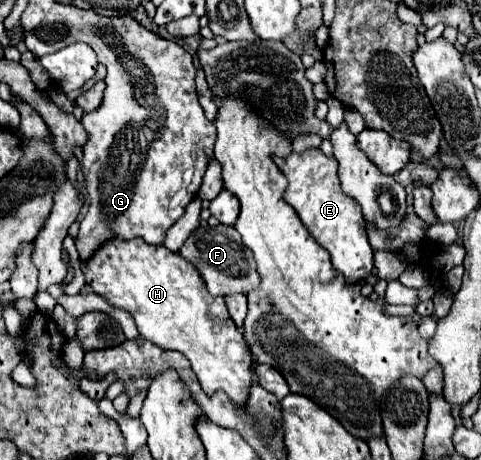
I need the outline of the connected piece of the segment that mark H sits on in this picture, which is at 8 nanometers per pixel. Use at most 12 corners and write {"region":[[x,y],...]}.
{"region":[[114,237],[80,263],[144,339],[244,403],[250,349],[190,261]]}

